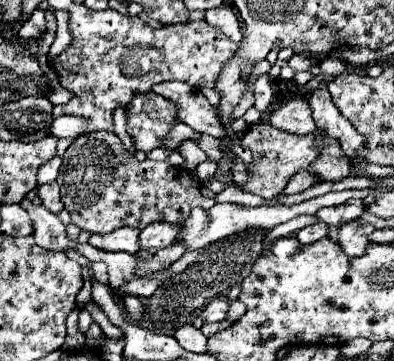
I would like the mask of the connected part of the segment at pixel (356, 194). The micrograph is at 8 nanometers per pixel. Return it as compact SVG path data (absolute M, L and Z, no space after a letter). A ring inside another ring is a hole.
M373 185L369 189L351 189L351 191L339 191L339 193L327 193L327 195L321 195L321 197L315 197L315 199L309 199L309 201L303 201L299 205L291 205L291 207L281 207L281 205L263 205L263 207L241 207L241 205L235 205L235 203L215 203L211 209L203 209L203 207L197 207L193 209L193 213L189 215L189 221L185 221L183 229L179 231L177 235L177 241L185 247L185 251L199 251L219 239L225 239L233 233L239 233L243 229L249 229L249 227L263 227L263 229L273 229L275 225L283 223L283 221L289 221L297 215L315 215L317 209L321 207L335 207L335 205L341 205L349 199L365 199L369 195L369 191L373 189Z

